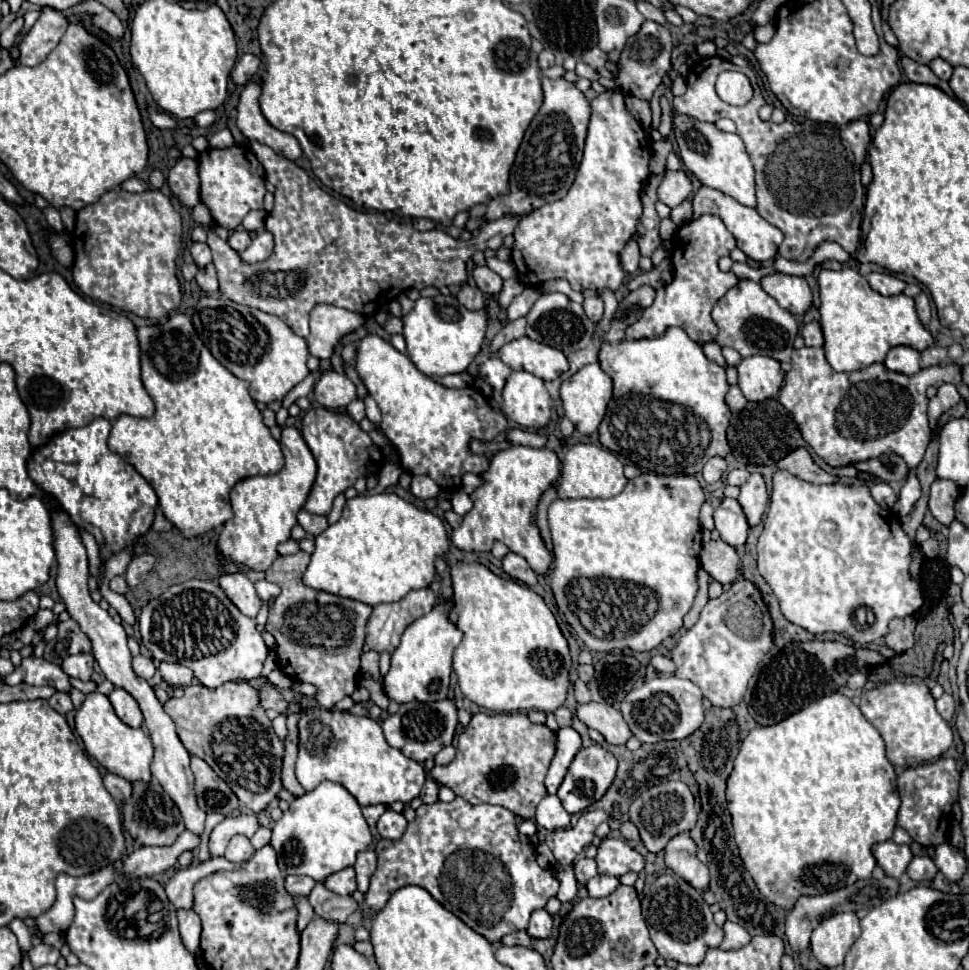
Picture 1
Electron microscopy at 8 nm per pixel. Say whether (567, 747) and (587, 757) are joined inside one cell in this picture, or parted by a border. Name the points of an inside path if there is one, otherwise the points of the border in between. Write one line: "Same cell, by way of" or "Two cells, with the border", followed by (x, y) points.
Two cells, with the border (557, 793), (558, 788), (560, 788), (568, 773), (570, 764), (572, 764), (576, 754), (583, 747)

